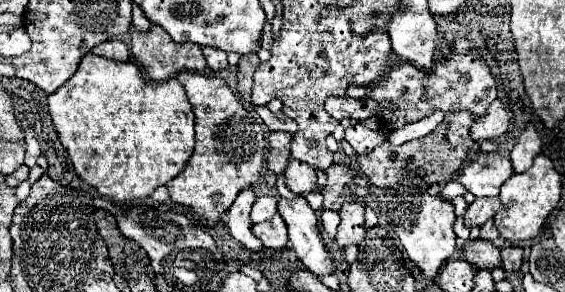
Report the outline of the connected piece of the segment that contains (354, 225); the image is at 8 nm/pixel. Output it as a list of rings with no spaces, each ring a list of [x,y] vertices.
[[[345,202],[343,208],[339,210],[341,214],[341,224],[337,228],[335,242],[345,248],[349,244],[359,246],[365,238],[365,224],[363,224],[363,212],[365,204],[363,202]]]

